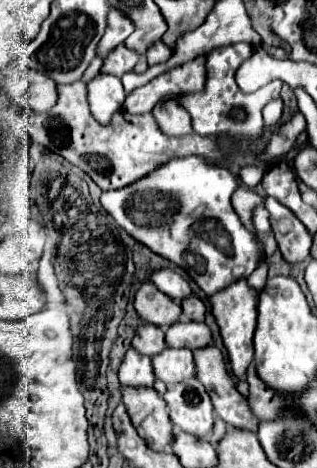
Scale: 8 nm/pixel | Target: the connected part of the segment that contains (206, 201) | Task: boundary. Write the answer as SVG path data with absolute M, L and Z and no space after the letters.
M185 157L171 159L169 163L165 163L165 167L157 167L153 175L137 179L137 183L131 183L129 187L103 191L99 201L103 209L117 221L117 225L123 227L133 239L185 269L207 295L213 295L229 287L239 277L249 277L261 257L261 245L243 227L239 215L231 205L231 195L237 191L237 187L239 179L229 169L217 163L205 163L205 159L199 157Z

